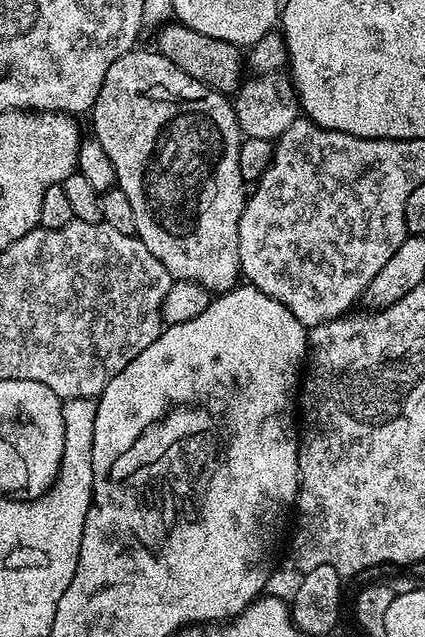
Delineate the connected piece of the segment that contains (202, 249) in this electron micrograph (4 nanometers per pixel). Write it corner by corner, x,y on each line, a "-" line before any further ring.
158,50
139,51
127,52
121,58
117,58
113,62
113,66
109,66
109,70
105,74
105,82
101,82
97,102
89,116
89,119
95,123
94,139
99,140
101,146
105,146
105,154
109,154
109,162
113,162
116,185
121,190
125,190
125,195
133,205
133,214
137,218
137,235
140,242
151,251
153,258
157,258
161,262
161,266
165,266
167,273
175,280
192,280
194,284
201,285
212,294
230,292
232,288
236,287
238,280
235,279
240,279
241,276
239,223
245,203
245,191
243,192
245,181
239,165
241,133
235,117
235,105
224,93
197,82
197,78
189,78
189,74
185,74
185,70
177,70
177,66
173,66
173,62
169,62
169,58
165,58

